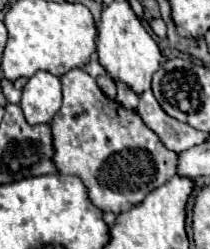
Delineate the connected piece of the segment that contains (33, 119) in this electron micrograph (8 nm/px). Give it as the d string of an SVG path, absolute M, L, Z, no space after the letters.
M37 71L29 83L23 87L21 109L29 125L49 123L61 105L61 85L59 77Z

